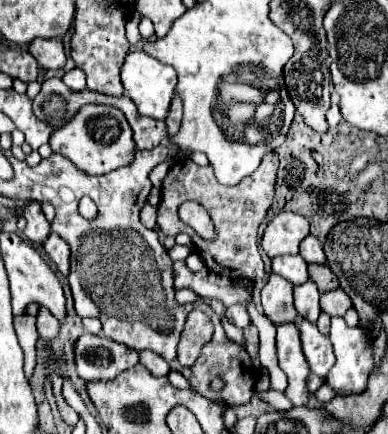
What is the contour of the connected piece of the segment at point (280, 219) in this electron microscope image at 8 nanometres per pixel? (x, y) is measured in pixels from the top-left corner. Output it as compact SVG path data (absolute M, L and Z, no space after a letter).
M279 213L267 225L261 245L267 255L297 255L299 243L309 235L307 219L297 213Z

